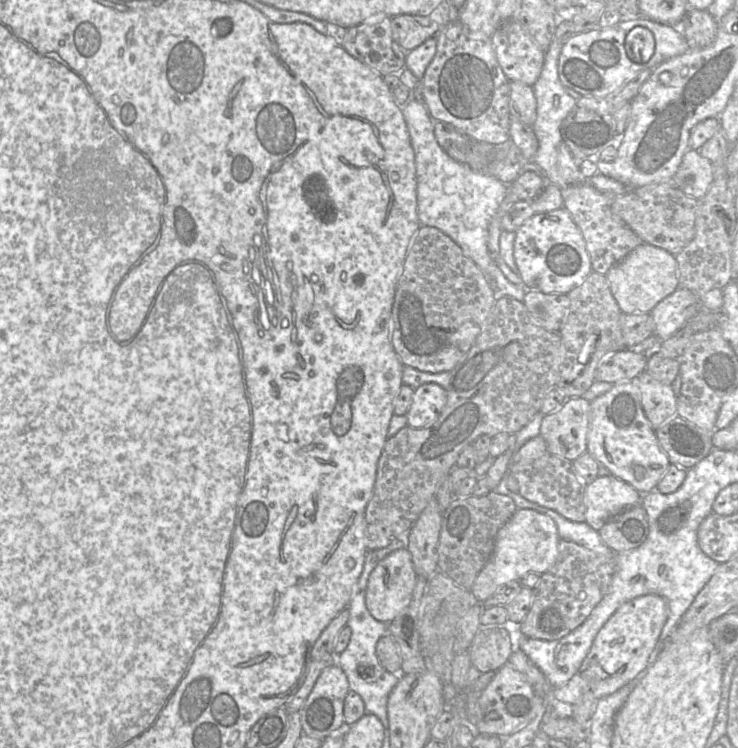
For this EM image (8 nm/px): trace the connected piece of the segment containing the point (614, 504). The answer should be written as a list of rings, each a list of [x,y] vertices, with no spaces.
[[[613,475],[599,476],[585,486],[585,522],[599,531],[608,521],[642,501],[642,495]]]

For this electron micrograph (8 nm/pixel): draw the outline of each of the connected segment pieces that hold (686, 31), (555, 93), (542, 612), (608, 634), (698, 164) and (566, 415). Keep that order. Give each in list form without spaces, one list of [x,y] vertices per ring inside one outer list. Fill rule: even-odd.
[[[688,6],[677,27],[691,48],[704,48],[715,40],[718,24],[707,10]]]
[[[554,38],[545,53],[541,74],[532,86],[537,101],[533,129],[538,140],[538,149],[532,160],[544,172],[544,179],[547,183],[564,188],[587,180],[583,178],[578,163],[573,158],[560,133],[562,121],[577,107],[577,100],[564,91],[564,86],[559,78],[558,61],[561,48],[562,45]]]
[[[559,540],[555,564],[541,574],[533,588],[532,607],[520,624],[527,638],[559,640],[578,628],[608,593],[617,571],[617,552],[598,554],[571,541]]]
[[[656,594],[640,596],[623,604],[598,632],[578,672],[565,686],[553,689],[553,698],[573,706],[581,702],[585,693],[591,693],[596,700],[599,700],[629,684],[641,671],[647,669],[651,664],[651,655],[657,646],[667,618],[666,601]]]
[[[689,149],[672,179],[686,195],[698,200],[706,195],[713,181],[712,167],[697,150]]]
[[[572,398],[565,401],[557,411],[543,416],[540,436],[546,441],[548,453],[573,461],[587,452],[590,402],[584,398]]]

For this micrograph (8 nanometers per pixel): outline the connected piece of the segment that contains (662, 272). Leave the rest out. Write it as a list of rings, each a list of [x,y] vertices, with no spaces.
[[[642,243],[605,275],[610,289],[623,314],[647,314],[679,286],[678,265],[673,254]]]

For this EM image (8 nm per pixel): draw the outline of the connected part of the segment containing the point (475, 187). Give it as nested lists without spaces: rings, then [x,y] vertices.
[[[412,97],[401,112],[414,153],[418,215],[421,225],[433,226],[451,237],[491,282],[498,297],[509,296],[523,302],[526,287],[512,284],[497,266],[488,249],[488,228],[507,195],[507,185],[494,176],[473,170],[451,158],[438,144],[434,122],[425,104]]]

